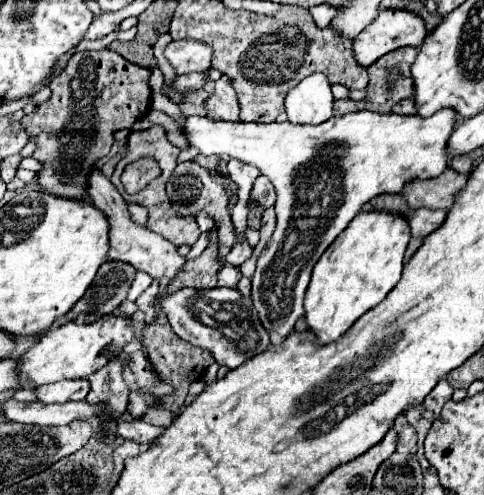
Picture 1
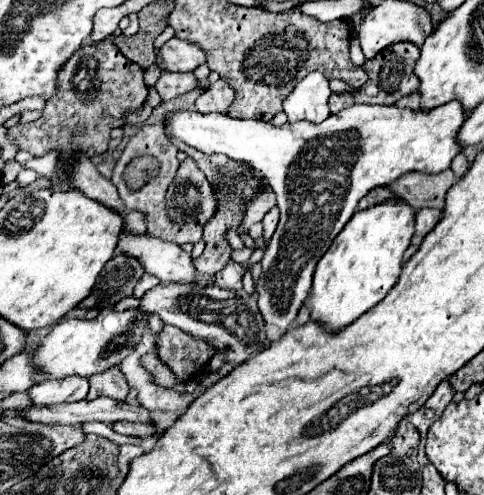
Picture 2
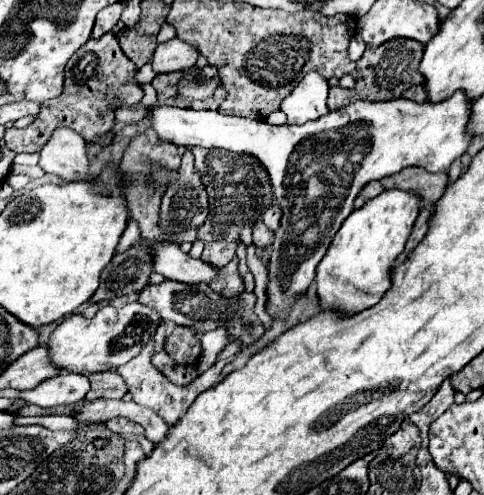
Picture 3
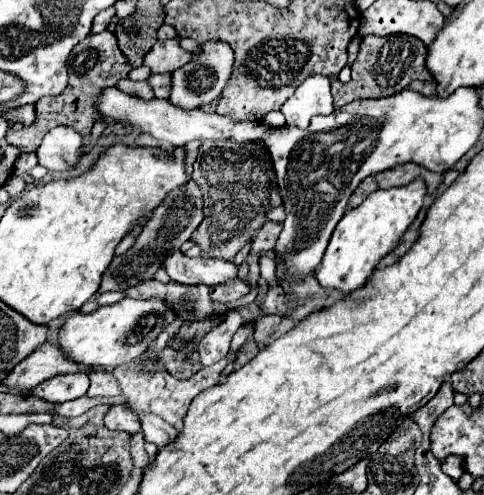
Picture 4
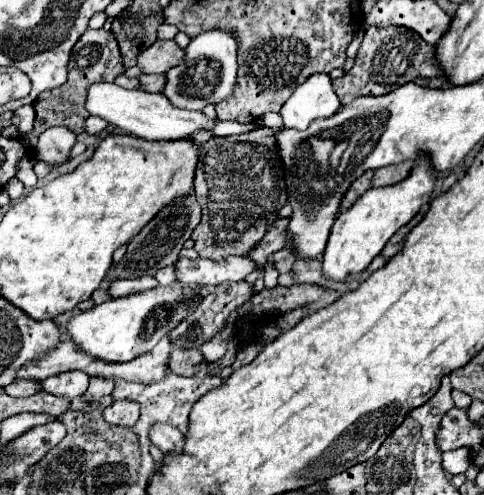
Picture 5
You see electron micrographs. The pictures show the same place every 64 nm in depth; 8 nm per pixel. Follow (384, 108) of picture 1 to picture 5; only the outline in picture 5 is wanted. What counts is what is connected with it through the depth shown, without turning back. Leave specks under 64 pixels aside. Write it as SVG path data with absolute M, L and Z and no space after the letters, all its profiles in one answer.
M372 26L364 34L364 42L362 42L362 46L358 50L358 58L356 58L352 70L344 78L334 80L334 90L336 90L338 98L340 98L340 102L348 104L358 96L382 96L382 94L388 94L394 88L416 80L418 76L432 78L432 76L440 76L440 74L442 74L442 66L436 60L436 48L432 44L424 42L420 34L410 32L410 28L376 28L376 26Z

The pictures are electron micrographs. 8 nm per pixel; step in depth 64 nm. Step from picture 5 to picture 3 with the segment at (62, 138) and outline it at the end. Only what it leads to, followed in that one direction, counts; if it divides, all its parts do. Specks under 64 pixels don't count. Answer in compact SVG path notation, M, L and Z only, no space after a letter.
M56 128L48 138L48 144L40 150L40 162L44 172L58 174L64 180L92 180L88 174L86 142L70 128Z

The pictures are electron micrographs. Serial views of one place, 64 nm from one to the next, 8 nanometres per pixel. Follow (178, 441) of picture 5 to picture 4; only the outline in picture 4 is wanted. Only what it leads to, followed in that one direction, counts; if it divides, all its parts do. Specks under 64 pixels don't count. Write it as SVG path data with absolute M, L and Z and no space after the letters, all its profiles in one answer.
M136 412L136 414L140 418L140 422L142 422L146 442L154 442L158 448L162 448L162 446L170 444L172 440L176 440L178 430L172 424L160 420L154 414L144 414L144 412Z

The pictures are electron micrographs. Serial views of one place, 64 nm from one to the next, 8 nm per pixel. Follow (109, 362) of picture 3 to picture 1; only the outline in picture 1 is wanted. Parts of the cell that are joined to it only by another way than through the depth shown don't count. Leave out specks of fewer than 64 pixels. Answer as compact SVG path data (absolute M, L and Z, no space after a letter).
M102 316L92 324L66 322L56 330L48 330L22 358L20 358L20 386L42 386L68 378L88 378L100 370L108 360L116 358L126 344L132 342L132 324L126 316Z

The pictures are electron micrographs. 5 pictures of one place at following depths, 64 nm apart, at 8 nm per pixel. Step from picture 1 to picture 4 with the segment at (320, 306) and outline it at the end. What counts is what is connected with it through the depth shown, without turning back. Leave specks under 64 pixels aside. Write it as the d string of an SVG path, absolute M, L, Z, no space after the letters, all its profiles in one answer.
M418 176L404 188L388 188L388 190L378 188L376 192L368 194L358 208L348 210L340 220L340 224L336 226L336 232L332 234L332 240L322 258L322 264L316 270L318 282L324 288L338 288L346 294L364 286L364 282L374 272L378 260L398 244L400 236L412 224L412 220L422 208L426 194L428 188L424 180L420 180Z

